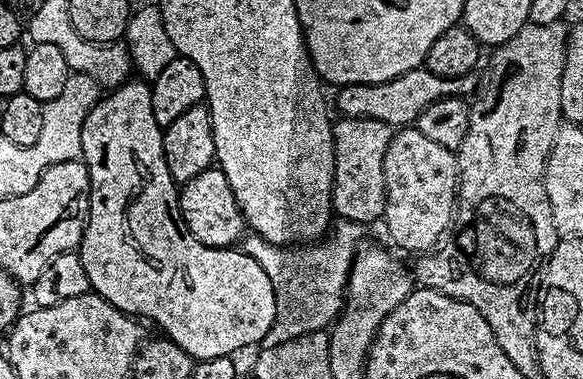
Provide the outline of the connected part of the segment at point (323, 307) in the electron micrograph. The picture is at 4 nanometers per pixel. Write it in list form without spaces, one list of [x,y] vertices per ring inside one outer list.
[[[337,218],[332,223],[326,238],[310,244],[282,246],[269,243],[252,232],[244,235],[239,243],[240,251],[249,254],[261,266],[273,284],[274,297],[277,298],[277,314],[273,326],[270,327],[269,334],[265,334],[261,345],[262,349],[273,349],[287,341],[303,336],[305,333],[322,331],[340,315],[347,283],[350,280],[352,262],[362,245],[363,232],[365,232],[364,225],[355,223],[351,219]]]

